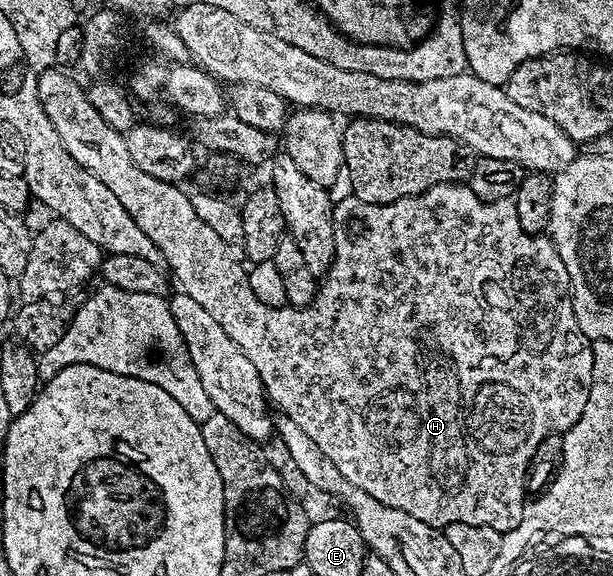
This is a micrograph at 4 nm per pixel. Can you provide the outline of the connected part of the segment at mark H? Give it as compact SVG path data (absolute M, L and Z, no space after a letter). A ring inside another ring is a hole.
M50 69L38 72L39 84L37 85L37 93L39 94L41 105L45 109L45 117L49 117L49 121L53 121L53 129L57 129L57 137L61 137L61 145L65 145L65 149L69 149L69 157L73 157L73 161L77 161L77 165L89 169L89 173L93 173L93 177L97 177L97 181L109 185L110 191L117 196L117 201L121 201L121 205L125 205L125 213L129 213L129 217L133 217L133 221L137 221L137 226L145 233L145 237L149 237L149 241L153 241L153 245L157 245L157 249L161 249L163 263L169 268L174 282L175 279L179 282L178 290L184 295L193 297L193 301L197 301L197 305L201 305L201 309L206 309L212 315L213 321L217 321L217 325L221 325L221 329L225 329L225 333L229 333L229 337L233 337L233 341L237 341L241 353L245 353L245 357L249 357L249 361L253 361L253 369L257 369L257 373L261 377L263 390L268 400L276 408L279 406L278 410L282 414L288 415L293 421L297 421L297 425L301 425L301 429L305 429L305 433L309 437L313 437L313 441L317 441L317 449L321 449L321 453L325 453L325 457L329 457L329 461L333 461L333 465L337 465L341 477L345 477L345 481L357 485L357 489L363 489L365 493L369 493L369 497L375 497L377 501L381 501L381 505L389 505L393 509L401 509L405 513L409 513L409 517L417 517L417 521L425 521L425 525L430 527L442 529L454 523L464 523L465 525L489 525L489 529L497 529L500 533L516 529L521 522L522 511L525 508L523 495L525 496L524 483L526 481L527 467L530 465L536 449L550 435L563 435L566 433L579 420L581 413L585 413L585 405L589 401L589 389L593 381L593 343L592 340L587 338L585 333L581 333L581 325L577 325L577 317L571 304L571 282L569 281L569 273L565 273L565 261L561 261L561 253L557 253L554 243L551 242L546 234L530 235L525 233L525 229L521 229L521 221L517 221L517 209L515 208L514 198L493 201L492 203L482 203L472 193L470 186L461 183L446 183L445 185L434 186L433 189L429 189L420 195L405 197L401 201L393 201L392 203L366 203L354 197L346 197L347 199L341 200L340 203L338 200L334 204L331 213L335 256L331 262L331 267L327 270L327 274L322 276L311 304L307 307L292 307L290 305L286 307L270 307L269 305L261 305L261 301L257 301L257 297L253 297L253 289L249 289L248 268L246 266L242 267L244 264L240 260L235 259L233 253L229 253L229 249L225 249L221 237L217 237L217 233L213 233L213 228L205 225L205 221L201 221L201 217L197 217L197 212L193 210L193 205L191 204L191 195L188 192L183 192L184 188L182 186L166 183L165 181L157 181L157 177L149 177L149 173L144 173L142 169L137 169L137 165L133 165L133 157L129 157L129 145L127 144L126 134L113 129L113 125L109 125L109 121L105 121L105 117L101 117L101 113L97 113L97 109L93 109L93 101L89 101L84 84L79 84L77 80L70 79L67 75L70 74L63 69Z

